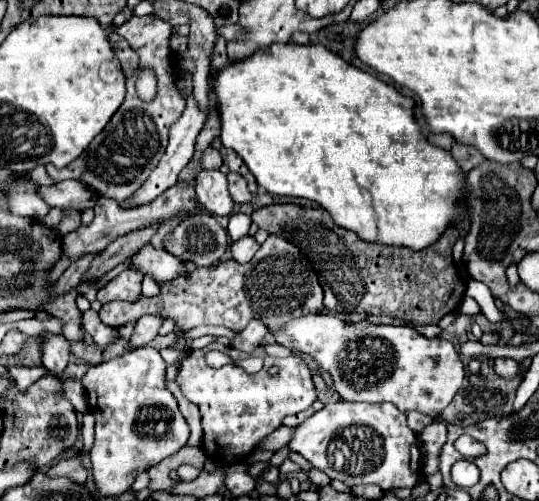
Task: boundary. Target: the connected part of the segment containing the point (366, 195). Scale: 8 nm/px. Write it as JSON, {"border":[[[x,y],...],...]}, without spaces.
{"border":[[[272,43],[272,47],[266,47],[264,51],[256,51],[256,55],[250,55],[248,59],[228,61],[222,69],[216,69],[210,75],[210,83],[212,83],[210,91],[216,95],[216,101],[218,101],[222,145],[228,149],[234,149],[244,159],[244,163],[256,177],[258,185],[264,187],[268,193],[316,201],[332,215],[336,225],[348,227],[360,239],[374,241],[374,243],[386,243],[386,245],[402,245],[402,247],[410,247],[416,251],[432,245],[450,223],[454,223],[462,217],[464,211],[456,203],[460,199],[464,199],[464,189],[466,189],[464,179],[466,177],[448,151],[432,147],[424,139],[418,125],[414,123],[414,99],[398,93],[392,85],[384,83],[382,79],[378,79],[366,71],[360,71],[354,65],[348,65],[342,57],[334,55],[326,47],[296,45],[296,43]]]}

